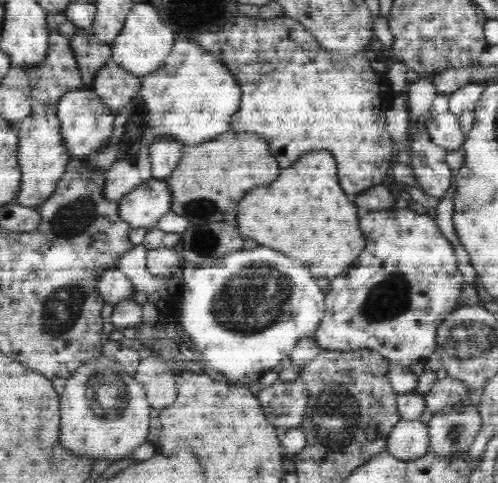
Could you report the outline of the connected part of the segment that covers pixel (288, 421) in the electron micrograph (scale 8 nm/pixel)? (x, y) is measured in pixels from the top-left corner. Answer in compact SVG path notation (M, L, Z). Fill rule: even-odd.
M276 381L258 394L266 418L281 430L298 427L310 404L303 382Z

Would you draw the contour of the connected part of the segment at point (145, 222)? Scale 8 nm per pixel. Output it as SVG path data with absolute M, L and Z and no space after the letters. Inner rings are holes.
M150 179L127 192L119 201L121 219L131 228L150 228L171 211L173 193L165 179Z

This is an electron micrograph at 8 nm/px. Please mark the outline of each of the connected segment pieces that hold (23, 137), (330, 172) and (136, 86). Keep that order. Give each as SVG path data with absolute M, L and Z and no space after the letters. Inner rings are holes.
M33 103L30 116L25 116L15 122L18 129L20 144L18 144L17 161L21 167L21 191L18 193L18 204L37 207L49 199L57 190L57 184L66 172L68 163L72 160L61 135L61 124L57 117L57 107L51 104Z
M326 150L302 156L302 160L298 160L292 168L284 168L270 186L250 190L238 204L238 230L242 232L242 236L252 238L262 246L270 246L274 250L280 250L282 254L288 254L290 258L304 262L306 266L310 266L314 276L326 278L342 274L366 246L364 236L358 230L358 212L348 196L342 192L336 178L334 156Z
M110 58L98 71L91 87L102 98L101 101L110 108L110 112L115 114L138 94L142 81L142 76L128 72Z

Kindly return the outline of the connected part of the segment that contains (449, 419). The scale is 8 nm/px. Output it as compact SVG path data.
M463 406L434 413L429 425L429 452L437 456L466 452L480 432L482 418L475 406Z

